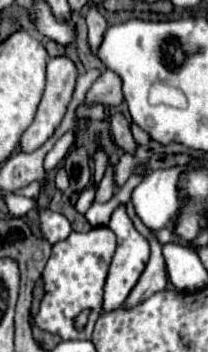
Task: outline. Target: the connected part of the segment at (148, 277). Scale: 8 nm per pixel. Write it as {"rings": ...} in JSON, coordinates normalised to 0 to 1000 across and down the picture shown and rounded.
{"rings":[[[611,574],[601,585],[611,585],[611,608],[620,608],[639,642],[659,648],[659,659],[678,670],[697,670],[716,682],[716,699],[726,699],[726,733],[716,733],[688,778],[668,784],[668,801],[649,807],[649,818],[630,824],[630,835],[611,841],[611,852],[591,864],[591,869],[659,869],[659,858],[688,858],[697,847],[736,841],[745,830],[793,824],[793,813],[803,813],[803,767],[793,767],[784,722],[774,722],[774,693],[755,688],[736,659],[707,642],[688,642],[688,631],[659,619],[659,608],[639,597],[639,580]]]}

